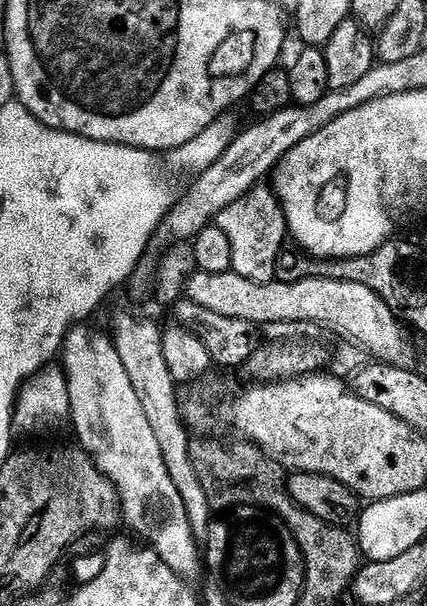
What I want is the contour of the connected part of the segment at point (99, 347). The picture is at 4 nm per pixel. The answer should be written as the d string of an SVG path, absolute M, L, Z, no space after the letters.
M91 325L72 326L67 332L66 339L63 340L62 355L67 365L65 374L71 397L70 420L73 422L73 427L75 423L75 435L80 439L78 442L82 450L90 455L95 464L99 466L99 471L103 476L115 486L125 523L128 523L141 538L151 542L148 544L162 557L165 565L169 565L169 569L173 569L188 581L194 581L199 575L200 544L190 527L185 503L177 491L177 486L173 485L173 479L166 468L161 448L157 445L157 438L154 437L149 420L145 417L145 410L134 393L133 384L129 379L129 374L125 371L125 365L122 364L112 336L94 331Z

